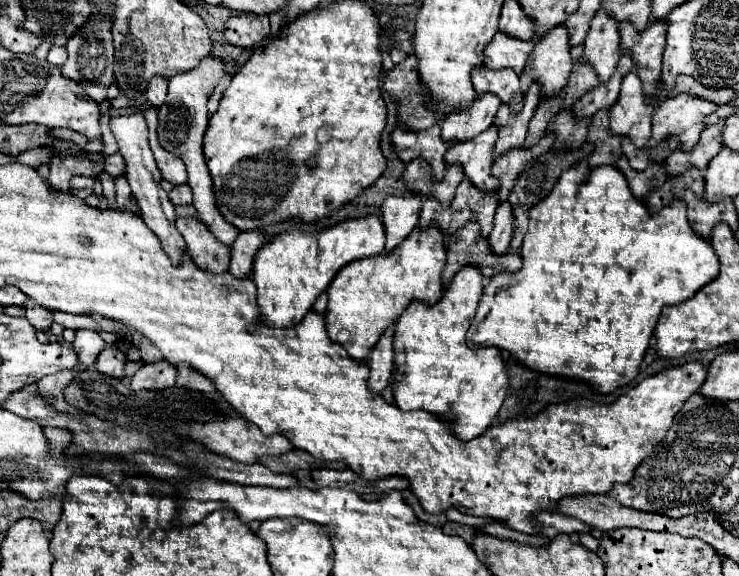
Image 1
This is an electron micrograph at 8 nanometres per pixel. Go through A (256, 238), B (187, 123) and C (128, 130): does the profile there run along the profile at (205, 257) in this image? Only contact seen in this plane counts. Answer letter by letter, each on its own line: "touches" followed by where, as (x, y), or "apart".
A: touches (229, 260)
B: touches (212, 233)
C: touches (181, 234)

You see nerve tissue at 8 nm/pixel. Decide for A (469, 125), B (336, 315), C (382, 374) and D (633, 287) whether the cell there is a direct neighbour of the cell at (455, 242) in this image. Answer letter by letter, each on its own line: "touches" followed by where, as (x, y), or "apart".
A: apart
B: touches (444, 265)
C: apart
D: touches (509, 272)

